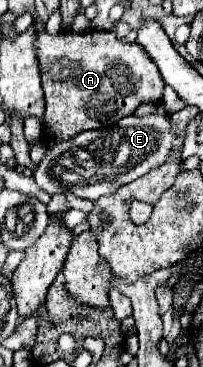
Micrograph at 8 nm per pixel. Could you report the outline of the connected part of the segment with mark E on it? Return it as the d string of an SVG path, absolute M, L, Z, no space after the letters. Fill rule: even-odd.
M151 113L143 117L127 115L113 127L81 131L77 137L49 149L37 165L33 179L49 195L69 191L81 199L97 201L99 197L115 193L119 187L143 177L151 169L161 167L171 157L173 139L175 133L167 113Z

